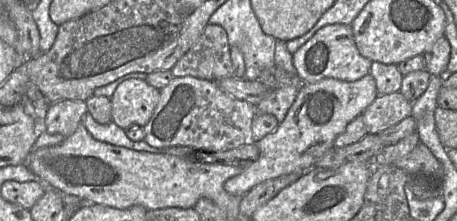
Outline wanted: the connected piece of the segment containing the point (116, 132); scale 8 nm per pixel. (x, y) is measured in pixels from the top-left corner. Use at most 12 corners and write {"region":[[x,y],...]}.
{"region":[[88,112],[82,123],[96,140],[135,151],[152,151],[146,141],[129,139],[113,121],[98,123]]}

